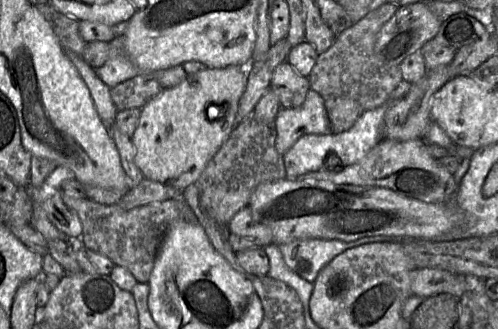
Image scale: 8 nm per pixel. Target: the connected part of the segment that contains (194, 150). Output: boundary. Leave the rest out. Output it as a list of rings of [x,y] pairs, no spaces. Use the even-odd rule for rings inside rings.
[[[230,65],[222,69],[198,71],[172,88],[164,88],[142,107],[137,129],[131,136],[135,163],[145,178],[184,190],[195,183],[210,159],[220,149],[237,124],[236,115],[247,83],[247,67]]]

